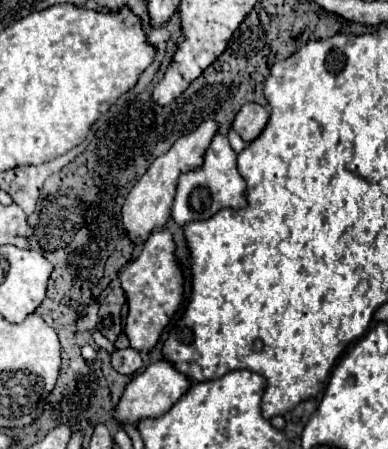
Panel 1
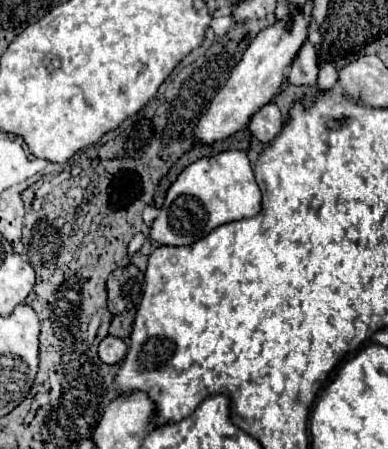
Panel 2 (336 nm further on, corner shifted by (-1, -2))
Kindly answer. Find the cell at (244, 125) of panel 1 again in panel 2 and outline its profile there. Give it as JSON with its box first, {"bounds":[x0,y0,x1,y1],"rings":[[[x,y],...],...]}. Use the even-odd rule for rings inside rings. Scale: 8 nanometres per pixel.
{"bounds":[249,102,283,144],"rings":[[[269,102],[267,106],[263,106],[249,122],[249,132],[263,144],[269,144],[279,132],[281,132],[281,126],[283,126],[283,118],[281,118],[281,112],[279,108]]]}

